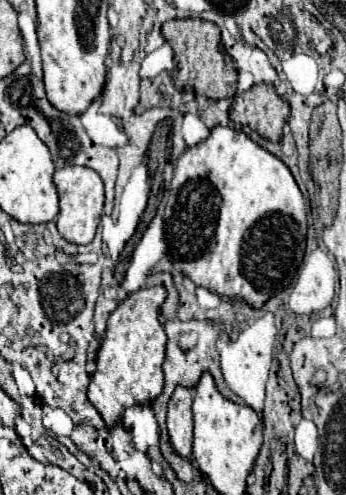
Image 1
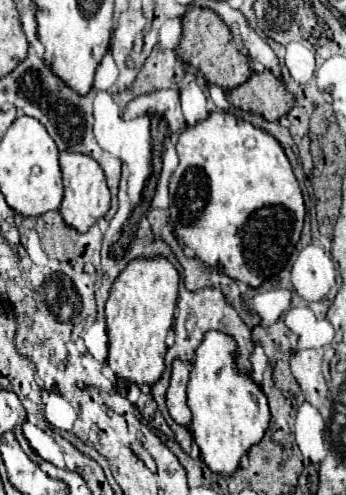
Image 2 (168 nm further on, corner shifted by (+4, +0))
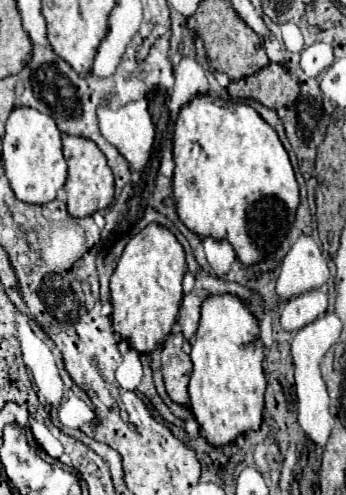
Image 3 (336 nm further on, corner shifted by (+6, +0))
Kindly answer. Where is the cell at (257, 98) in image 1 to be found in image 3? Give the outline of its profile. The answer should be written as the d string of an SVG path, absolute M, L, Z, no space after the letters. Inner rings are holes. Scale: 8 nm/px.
M268 64L260 72L238 82L230 82L228 86L228 94L232 98L256 100L272 110L292 106L298 92L300 92L298 80L294 80L280 64Z

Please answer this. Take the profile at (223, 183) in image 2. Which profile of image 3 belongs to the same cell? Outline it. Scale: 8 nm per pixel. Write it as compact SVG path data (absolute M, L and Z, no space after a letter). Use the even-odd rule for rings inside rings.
M196 96L176 118L174 130L174 198L178 218L200 238L216 238L232 244L236 258L252 266L272 256L290 232L298 210L298 182L276 130L268 126L248 104L230 104L212 96Z

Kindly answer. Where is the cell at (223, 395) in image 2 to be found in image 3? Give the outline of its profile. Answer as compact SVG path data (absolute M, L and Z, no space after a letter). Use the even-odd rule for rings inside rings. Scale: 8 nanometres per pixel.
M222 294L222 296L208 296L204 300L200 326L196 332L196 342L192 344L192 354L190 354L194 370L192 370L188 394L190 394L192 414L196 422L200 424L200 432L208 440L208 444L214 448L224 448L228 444L234 444L238 436L260 430L262 412L264 412L266 378L262 370L262 360L264 360L262 346L264 344L258 332L260 330L258 330L254 316L250 314L248 306L240 298Z

